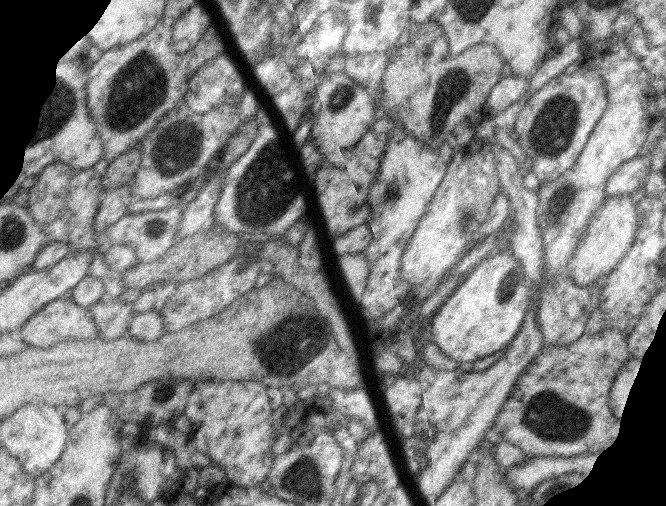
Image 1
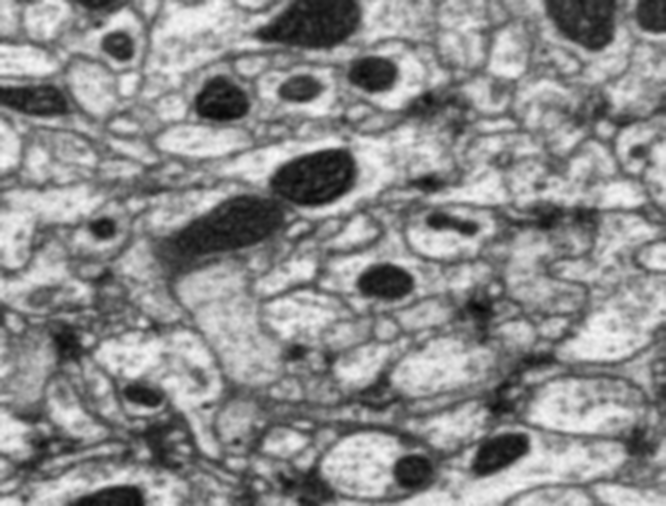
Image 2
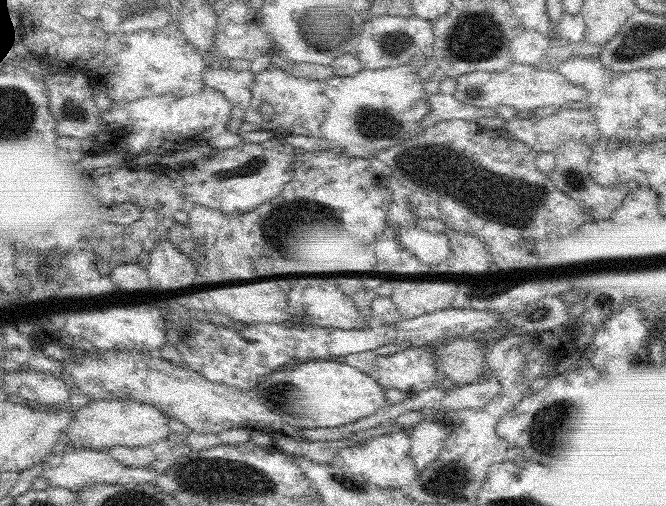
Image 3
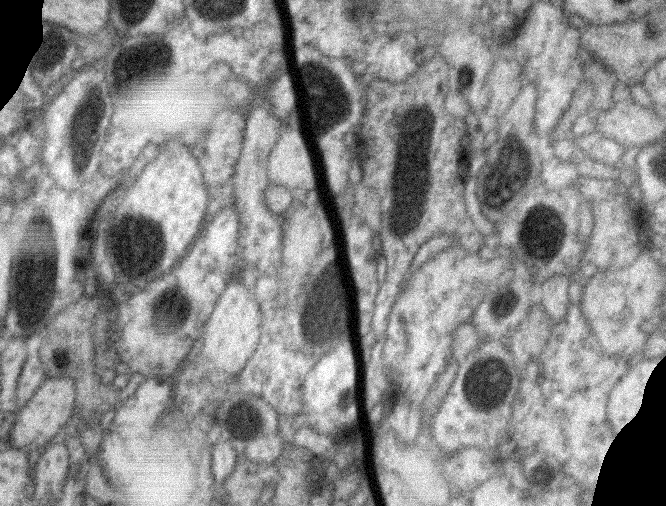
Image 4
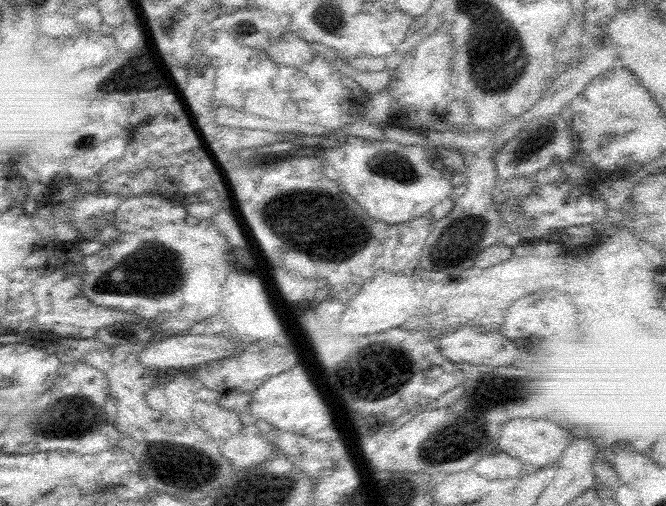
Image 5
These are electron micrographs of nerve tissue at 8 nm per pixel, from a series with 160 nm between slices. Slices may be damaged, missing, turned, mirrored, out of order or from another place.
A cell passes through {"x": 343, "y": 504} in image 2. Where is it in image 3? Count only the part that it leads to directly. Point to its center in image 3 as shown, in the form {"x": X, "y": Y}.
{"x": 208, "y": 408}

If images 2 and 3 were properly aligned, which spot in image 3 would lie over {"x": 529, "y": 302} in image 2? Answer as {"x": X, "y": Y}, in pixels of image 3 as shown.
{"x": 155, "y": 252}

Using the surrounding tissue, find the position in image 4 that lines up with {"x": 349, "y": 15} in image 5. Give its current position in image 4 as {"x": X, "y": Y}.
{"x": 478, "y": 402}

